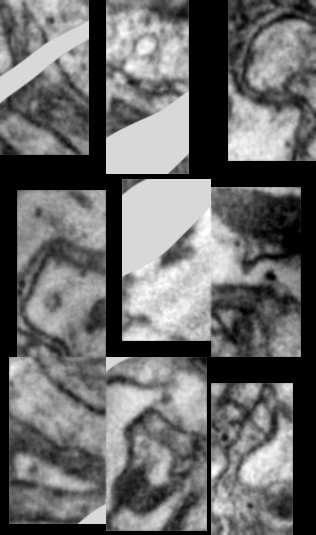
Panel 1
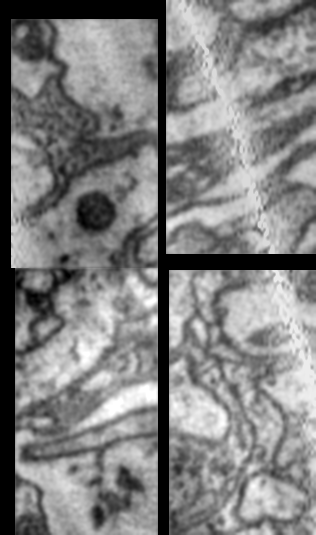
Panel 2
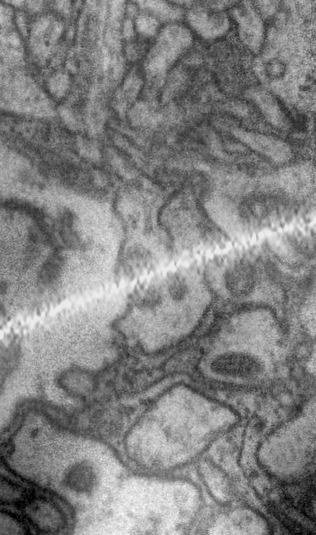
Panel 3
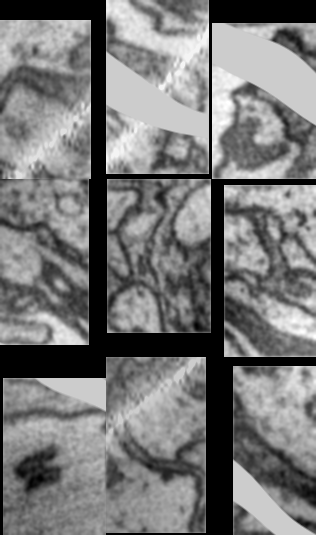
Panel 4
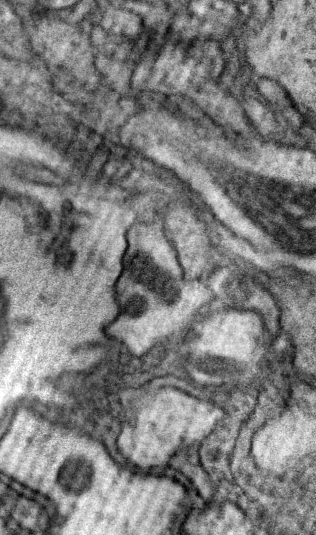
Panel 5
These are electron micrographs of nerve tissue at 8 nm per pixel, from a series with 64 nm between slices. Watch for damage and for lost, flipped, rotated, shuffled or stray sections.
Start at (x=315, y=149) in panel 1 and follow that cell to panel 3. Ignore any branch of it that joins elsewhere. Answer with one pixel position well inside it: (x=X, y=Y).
(x=243, y=529)

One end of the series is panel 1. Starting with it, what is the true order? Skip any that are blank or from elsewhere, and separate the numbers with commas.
1, 4, 2, 5, 3

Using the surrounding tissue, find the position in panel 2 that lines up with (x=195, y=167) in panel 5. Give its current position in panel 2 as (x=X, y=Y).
(x=274, y=148)

